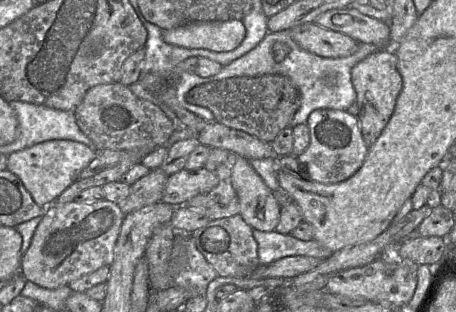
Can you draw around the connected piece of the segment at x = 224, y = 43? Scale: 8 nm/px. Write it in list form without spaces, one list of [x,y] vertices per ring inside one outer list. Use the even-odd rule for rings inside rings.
[[[242,20],[197,22],[162,31],[164,41],[170,45],[216,52],[236,49],[246,35]]]

